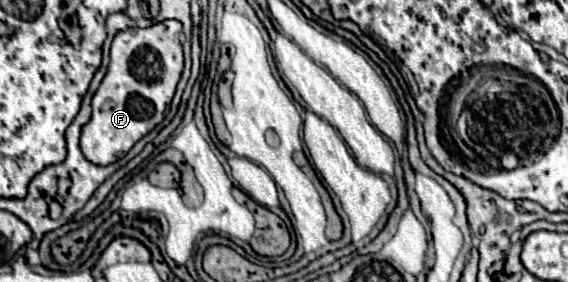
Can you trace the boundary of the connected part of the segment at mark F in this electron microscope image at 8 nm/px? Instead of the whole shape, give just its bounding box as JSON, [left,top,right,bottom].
[80,20,184,166]

